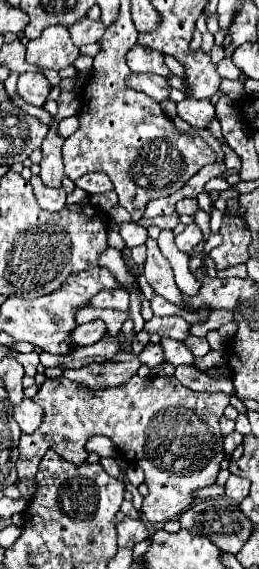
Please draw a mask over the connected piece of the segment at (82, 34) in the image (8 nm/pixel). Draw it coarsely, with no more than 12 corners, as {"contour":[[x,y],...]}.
{"contour":[[88,16],[70,28],[76,46],[98,42],[104,34],[102,20]]}

